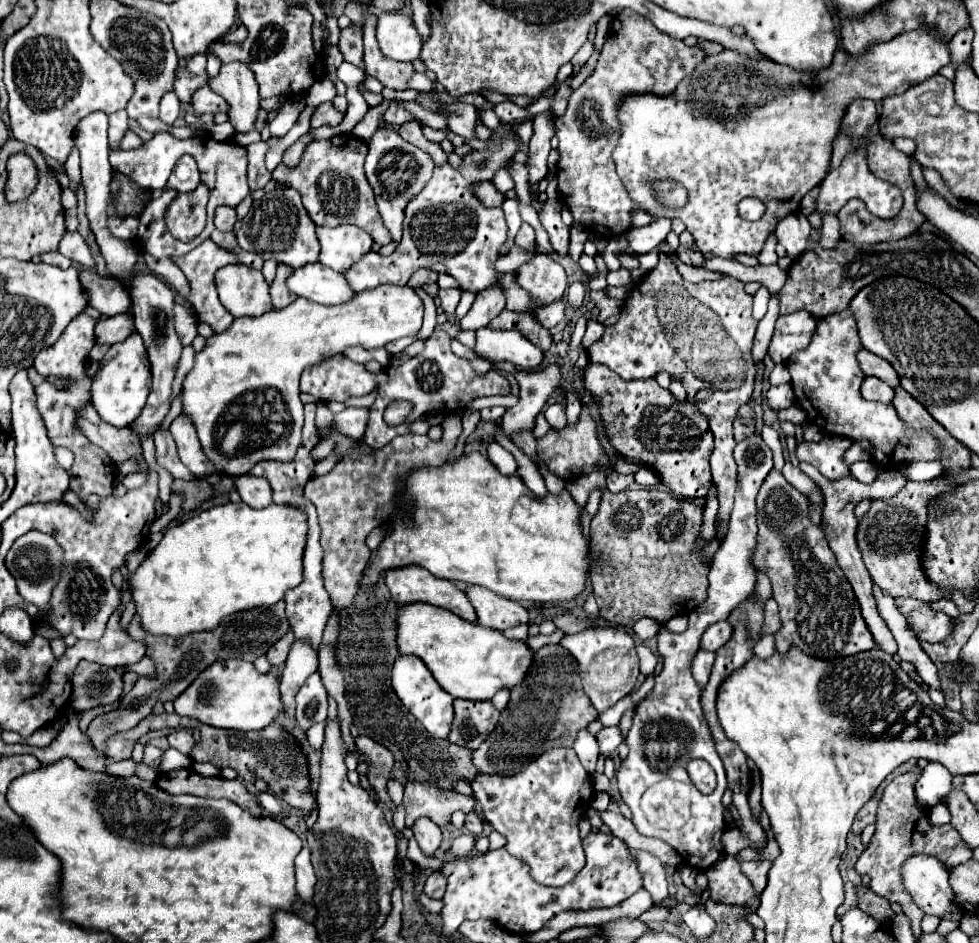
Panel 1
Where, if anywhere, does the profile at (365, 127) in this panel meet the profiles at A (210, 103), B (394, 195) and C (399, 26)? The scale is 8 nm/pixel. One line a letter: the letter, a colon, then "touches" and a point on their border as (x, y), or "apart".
A: apart
B: touches (372, 134)
C: apart

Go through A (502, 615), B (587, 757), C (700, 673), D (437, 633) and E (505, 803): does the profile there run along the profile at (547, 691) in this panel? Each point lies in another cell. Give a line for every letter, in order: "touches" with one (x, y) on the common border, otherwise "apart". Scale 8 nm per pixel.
A: apart
B: touches (576, 736)
C: apart
D: touches (524, 672)
E: touches (527, 765)

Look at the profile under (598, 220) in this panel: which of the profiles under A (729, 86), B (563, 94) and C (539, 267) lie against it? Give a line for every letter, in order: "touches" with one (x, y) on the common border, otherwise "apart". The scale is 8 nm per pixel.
A: touches (619, 125)
B: touches (566, 106)
C: apart

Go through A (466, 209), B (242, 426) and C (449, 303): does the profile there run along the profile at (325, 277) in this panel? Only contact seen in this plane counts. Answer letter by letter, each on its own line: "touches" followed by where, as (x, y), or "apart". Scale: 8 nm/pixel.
A: touches (349, 283)
B: touches (327, 305)
C: apart

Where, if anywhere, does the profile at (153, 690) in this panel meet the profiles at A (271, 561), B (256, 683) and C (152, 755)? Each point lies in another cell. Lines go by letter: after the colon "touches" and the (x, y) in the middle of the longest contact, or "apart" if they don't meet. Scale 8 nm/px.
A: touches (202, 630)
B: touches (210, 666)
C: apart

